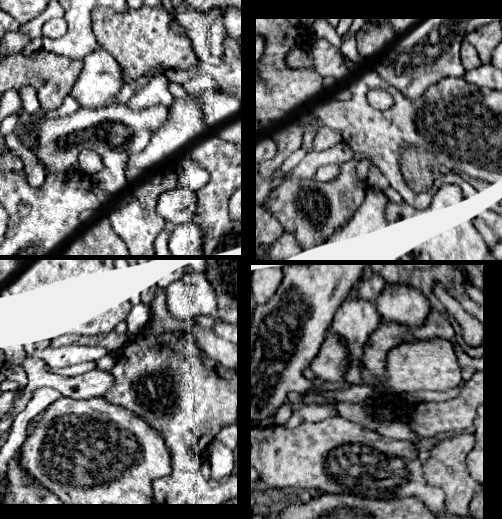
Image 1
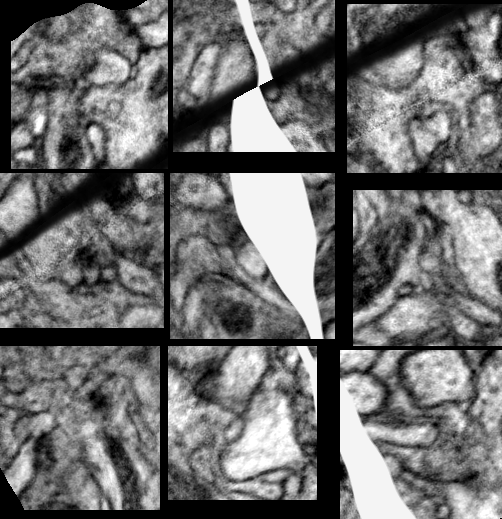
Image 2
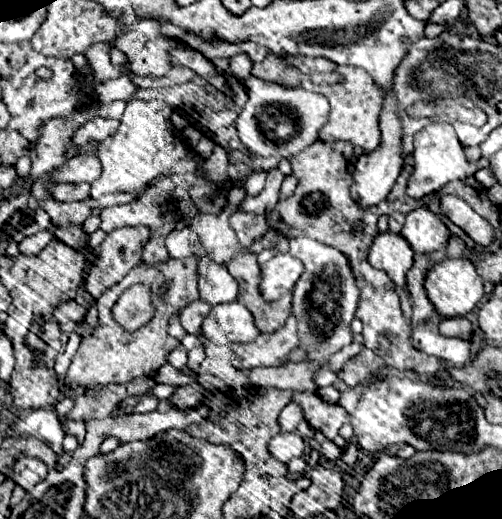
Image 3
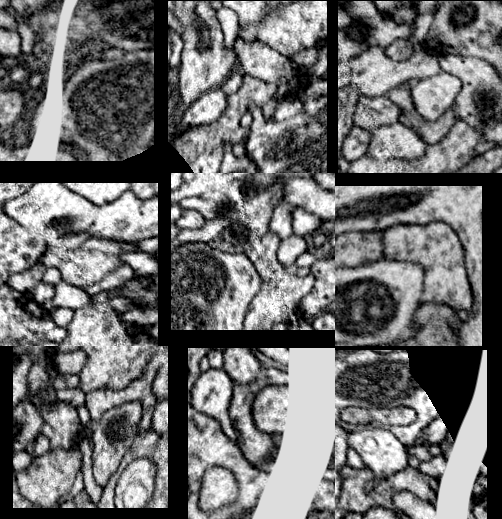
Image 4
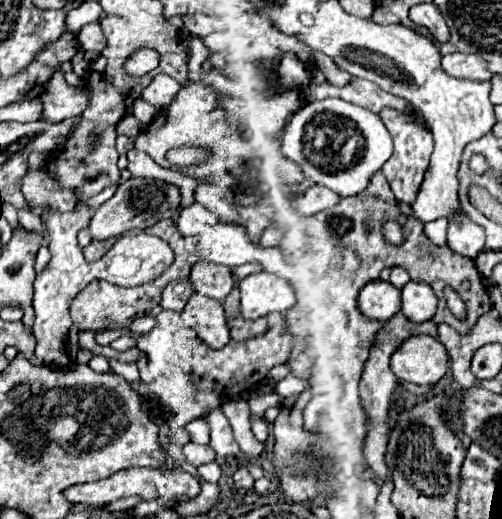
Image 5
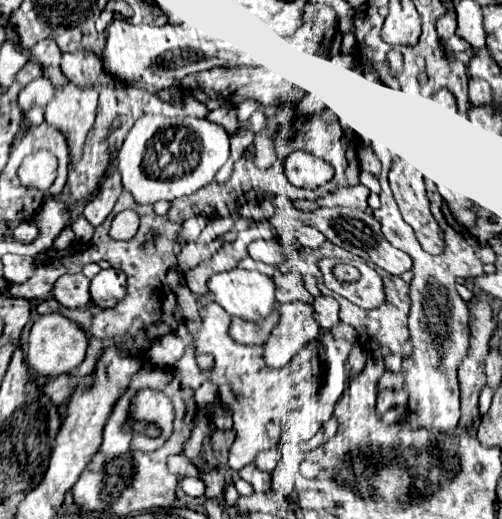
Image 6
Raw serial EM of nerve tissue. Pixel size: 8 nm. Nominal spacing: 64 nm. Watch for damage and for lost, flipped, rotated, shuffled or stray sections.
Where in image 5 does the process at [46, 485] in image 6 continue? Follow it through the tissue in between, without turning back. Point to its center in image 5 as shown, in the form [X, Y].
[379, 383]

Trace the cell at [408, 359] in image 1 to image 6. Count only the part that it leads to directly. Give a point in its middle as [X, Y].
[54, 344]

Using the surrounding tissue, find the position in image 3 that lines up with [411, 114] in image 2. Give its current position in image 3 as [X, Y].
[263, 449]

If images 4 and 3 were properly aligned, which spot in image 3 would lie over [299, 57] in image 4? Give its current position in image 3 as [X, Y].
[126, 389]

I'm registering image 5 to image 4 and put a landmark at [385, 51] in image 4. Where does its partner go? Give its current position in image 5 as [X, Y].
[254, 228]

